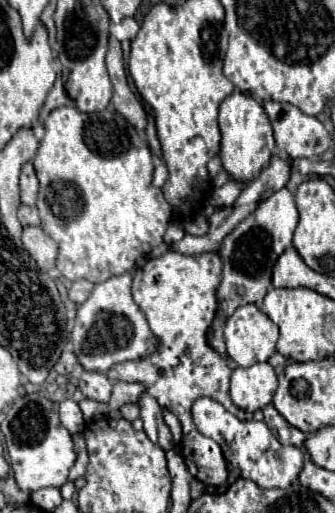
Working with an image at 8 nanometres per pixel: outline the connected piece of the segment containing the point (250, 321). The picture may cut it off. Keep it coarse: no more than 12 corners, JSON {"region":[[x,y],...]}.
{"region":[[256,304],[240,306],[224,326],[238,366],[276,352],[276,324]]}

